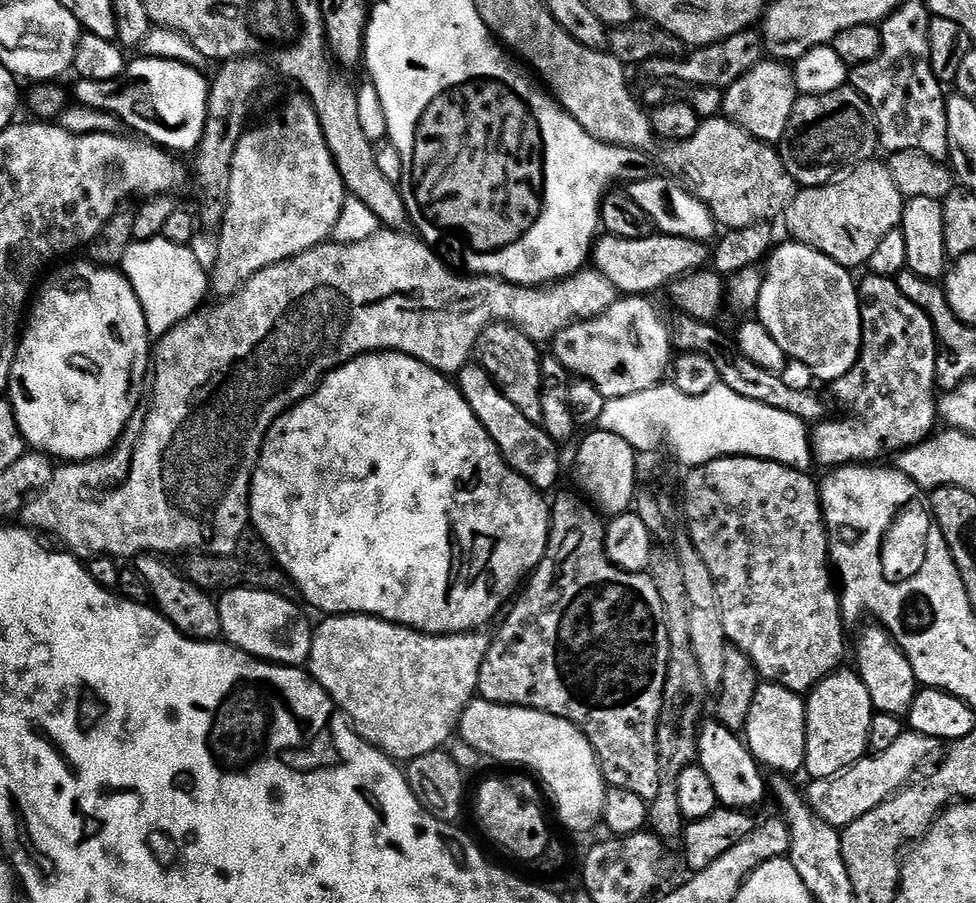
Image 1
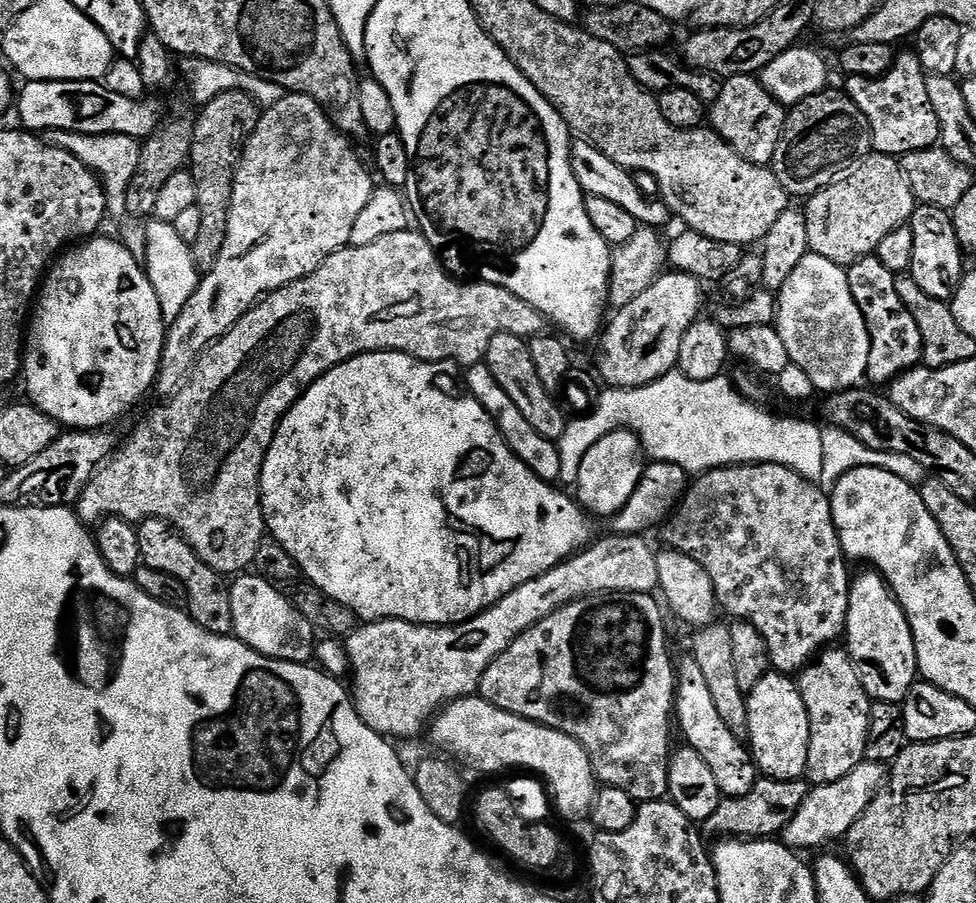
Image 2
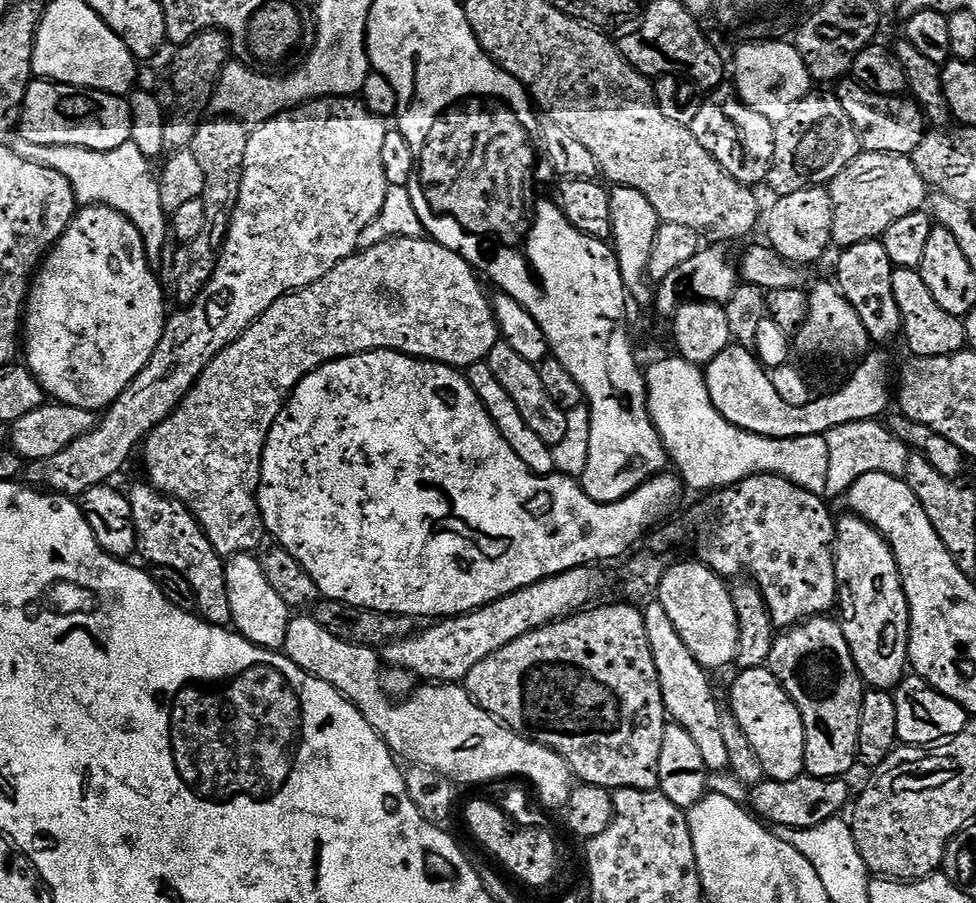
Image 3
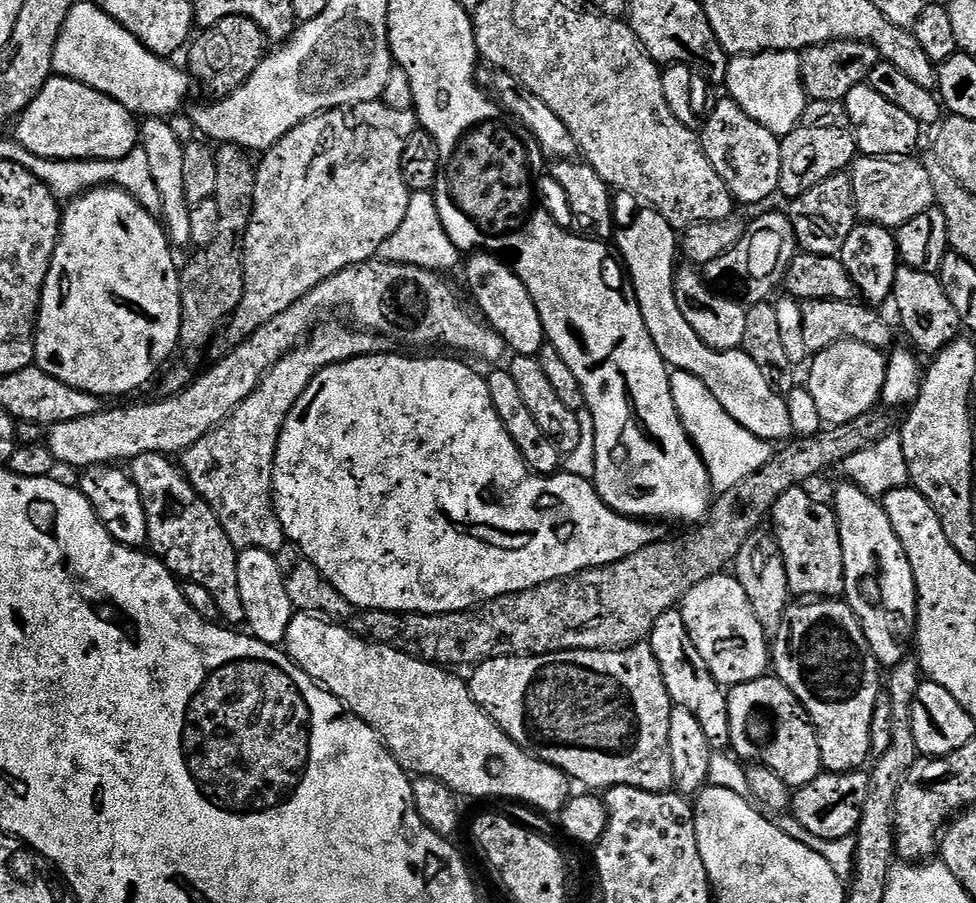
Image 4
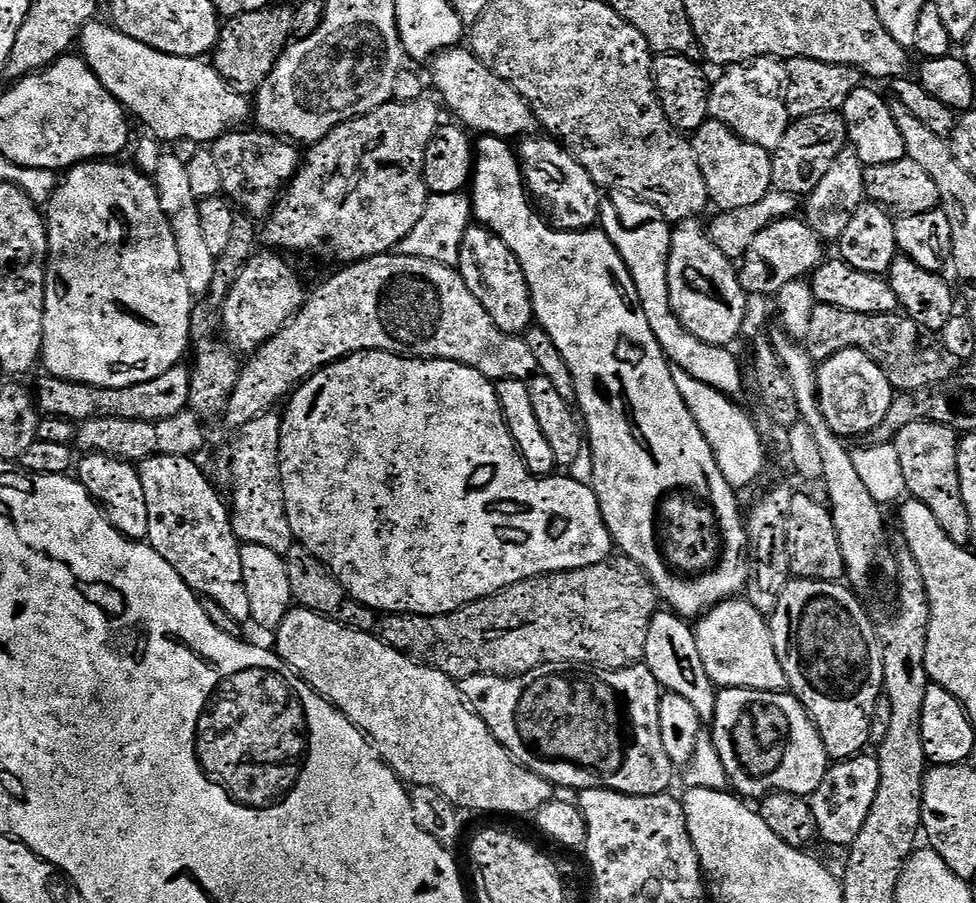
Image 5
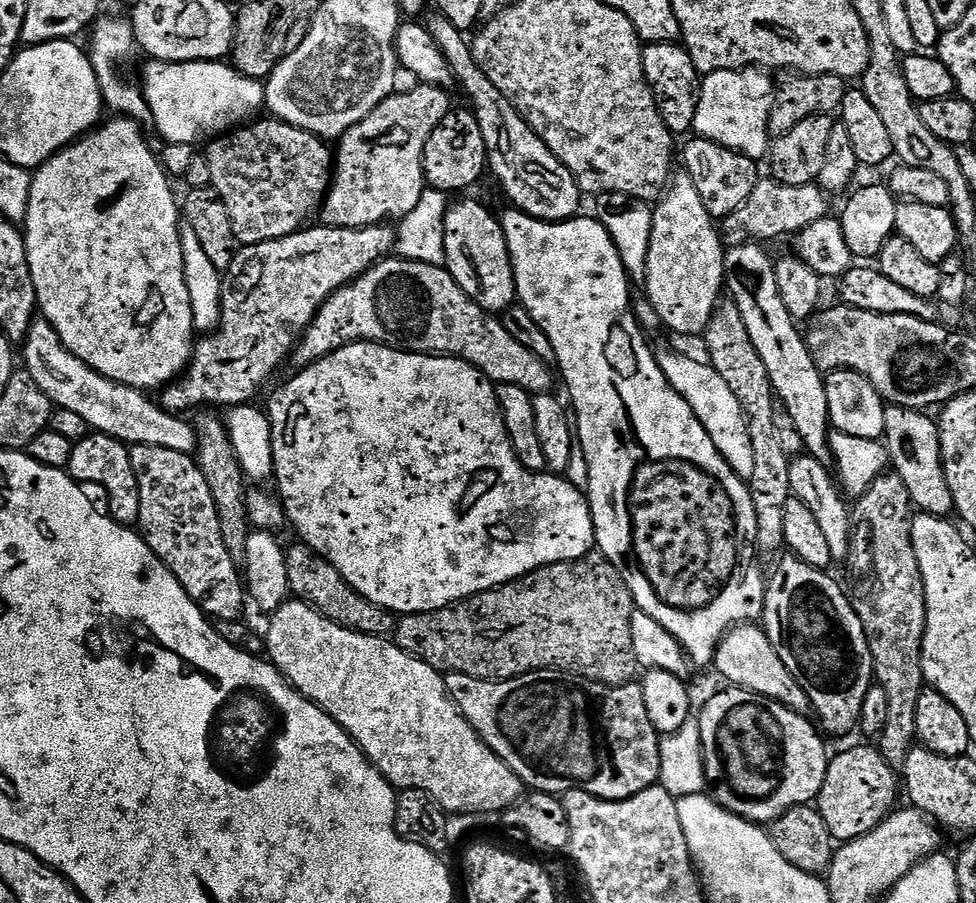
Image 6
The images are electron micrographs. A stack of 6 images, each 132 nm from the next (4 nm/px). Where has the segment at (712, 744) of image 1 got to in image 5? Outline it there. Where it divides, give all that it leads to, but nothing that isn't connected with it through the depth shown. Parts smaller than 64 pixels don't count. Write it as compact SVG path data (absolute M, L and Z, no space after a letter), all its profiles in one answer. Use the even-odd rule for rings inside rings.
M658 610L648 626L644 663L663 689L685 698L698 711L701 721L711 721L717 689L704 670L693 627L682 616L670 610Z

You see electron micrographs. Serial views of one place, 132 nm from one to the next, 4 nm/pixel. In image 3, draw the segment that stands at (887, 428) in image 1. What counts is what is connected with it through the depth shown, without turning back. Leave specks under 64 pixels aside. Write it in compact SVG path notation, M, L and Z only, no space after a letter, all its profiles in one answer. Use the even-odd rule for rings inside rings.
M879 239L867 240L843 249L839 255L836 260L835 283L840 293L850 302L850 306L854 306L858 318L862 318L862 326L866 326L869 341L899 337L902 321L896 301L896 288L892 284L894 265L890 254L886 254L883 243Z

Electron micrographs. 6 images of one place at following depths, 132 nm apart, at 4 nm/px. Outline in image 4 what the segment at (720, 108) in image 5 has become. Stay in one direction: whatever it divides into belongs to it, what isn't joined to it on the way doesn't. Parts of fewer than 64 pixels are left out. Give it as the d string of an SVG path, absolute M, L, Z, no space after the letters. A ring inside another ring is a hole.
M759 52L757 56L733 56L728 62L728 73L723 83L728 87L727 95L746 112L754 120L770 130L774 135L781 138L790 135L791 132L796 129L798 122L802 118L805 108L808 107L810 101L808 95L804 93L804 87L802 86L802 74L800 73L800 52Z

